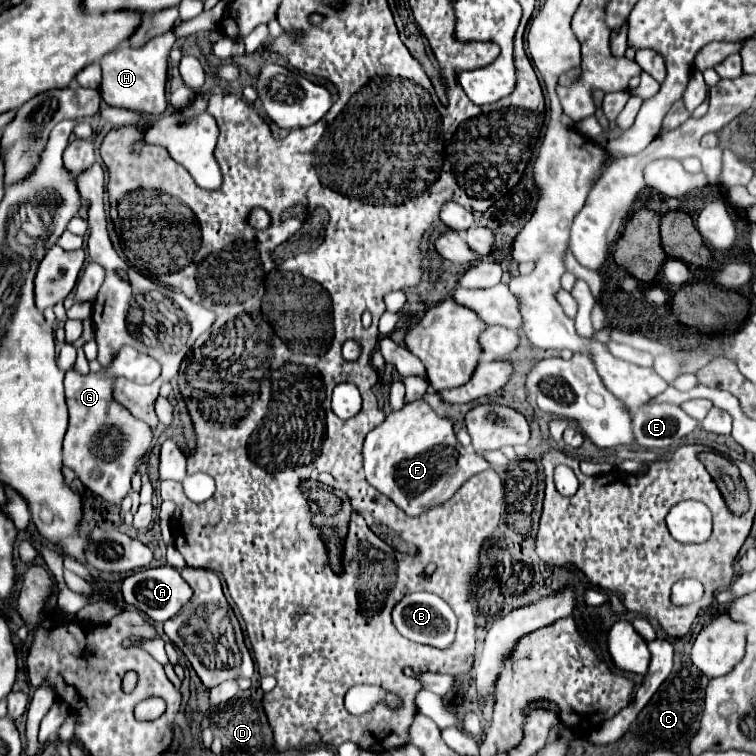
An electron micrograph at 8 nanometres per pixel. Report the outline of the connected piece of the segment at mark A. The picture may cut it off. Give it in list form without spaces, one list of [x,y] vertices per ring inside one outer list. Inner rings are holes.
[[[172,566],[146,568],[142,572],[134,572],[122,582],[122,596],[128,604],[146,612],[154,622],[166,622],[178,614],[178,610],[192,598],[192,588],[184,582],[180,572]]]

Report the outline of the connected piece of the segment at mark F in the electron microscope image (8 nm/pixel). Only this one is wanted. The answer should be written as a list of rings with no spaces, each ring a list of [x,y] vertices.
[[[424,400],[390,412],[386,420],[366,436],[362,456],[366,480],[408,516],[418,516],[446,502],[470,476],[490,468],[480,454],[460,446],[452,422],[438,416]]]

